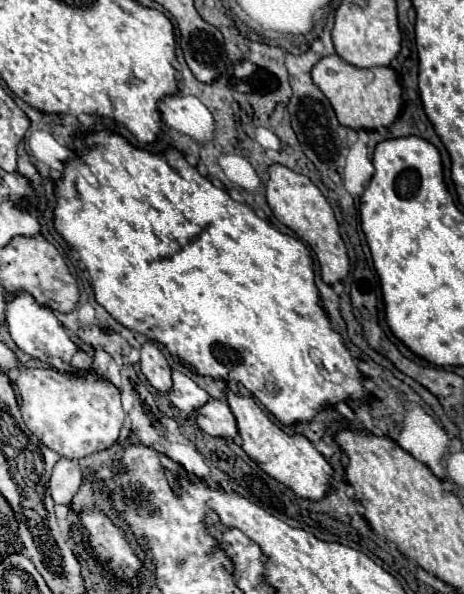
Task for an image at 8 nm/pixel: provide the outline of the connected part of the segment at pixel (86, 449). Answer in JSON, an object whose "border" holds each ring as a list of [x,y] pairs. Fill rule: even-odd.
{"border":[[[22,368],[16,378],[16,386],[20,390],[20,398],[22,398],[20,410],[28,430],[56,454],[70,460],[82,460],[94,452],[102,452],[112,444],[116,444],[126,418],[120,404],[120,390],[112,382],[104,382],[96,372],[60,374],[58,370],[52,368]]]}

